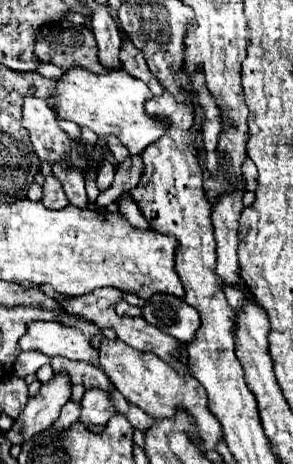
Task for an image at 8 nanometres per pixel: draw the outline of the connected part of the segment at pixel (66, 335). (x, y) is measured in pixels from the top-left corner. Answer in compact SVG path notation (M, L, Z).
M31 322L25 336L19 340L21 350L37 350L47 356L67 356L69 360L83 360L95 368L99 366L99 350L91 344L91 340L75 326L63 326L61 322Z

